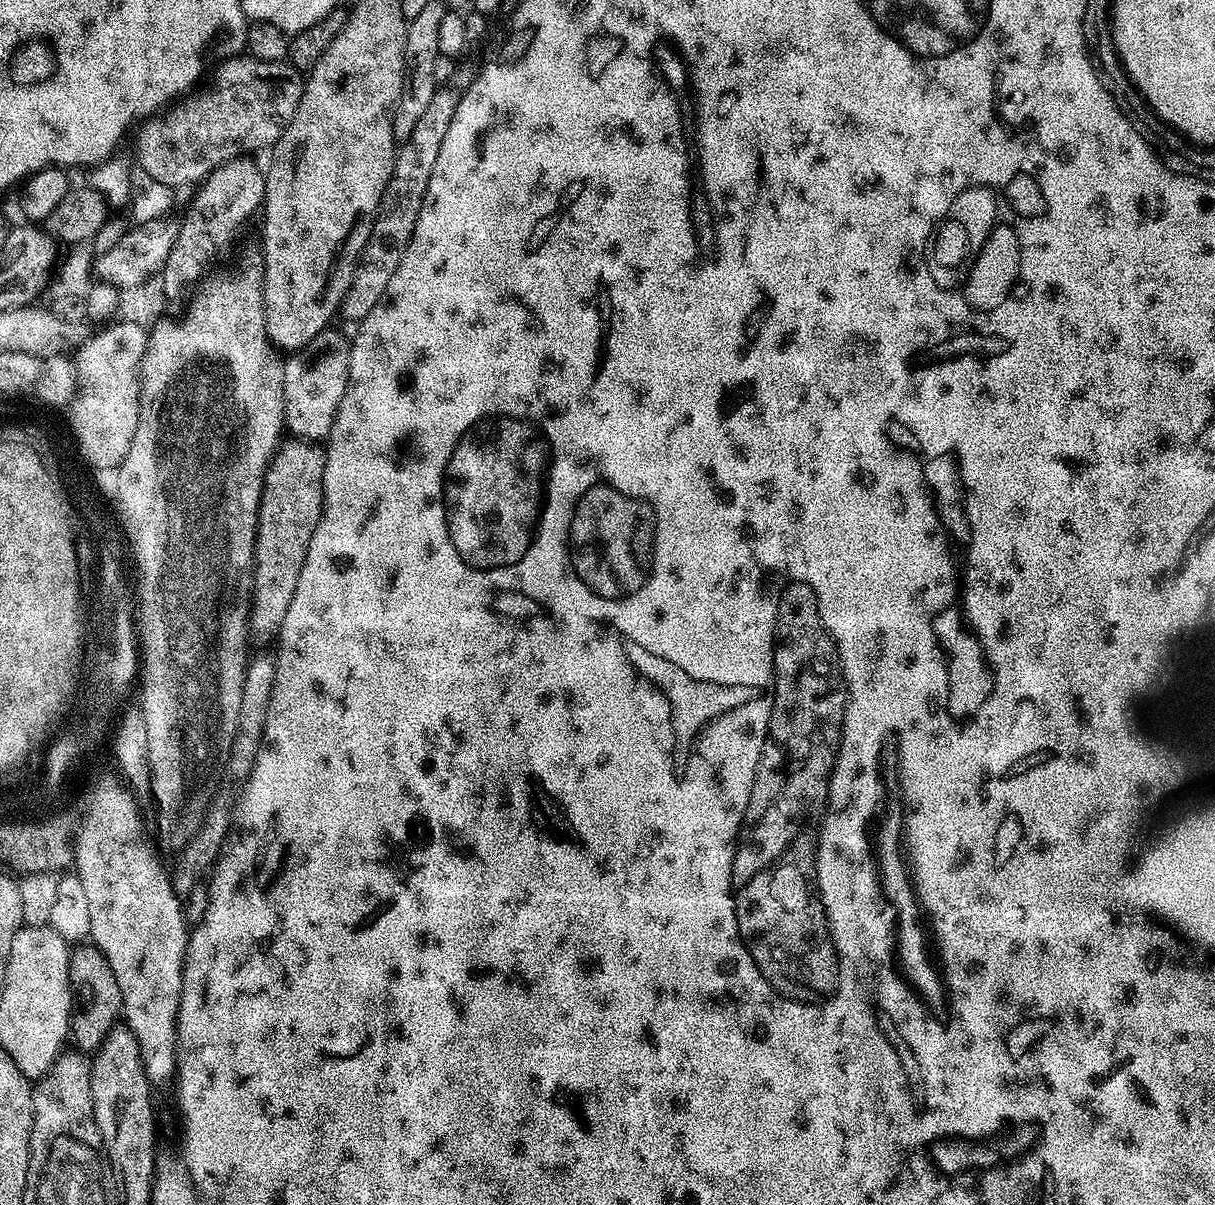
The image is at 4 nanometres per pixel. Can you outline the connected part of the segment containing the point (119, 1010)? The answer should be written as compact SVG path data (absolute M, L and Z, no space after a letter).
M91 942L81 943L71 949L68 958L68 980L72 983L72 994L78 1005L72 1013L71 1043L76 1043L73 1044L75 1051L81 1054L94 1054L121 1019L124 1010L122 990L118 990L114 970L110 970L106 958Z

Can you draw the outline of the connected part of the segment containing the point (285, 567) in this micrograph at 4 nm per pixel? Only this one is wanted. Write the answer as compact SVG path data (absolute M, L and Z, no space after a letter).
M309 442L307 446L290 446L286 450L277 448L275 456L268 464L268 473L264 476L264 493L260 499L260 513L256 527L256 567L252 574L252 615L250 628L260 636L275 637L282 626L282 618L286 618L286 610L290 610L290 601L294 599L294 590L298 590L298 574L302 574L302 562L306 562L306 550L310 550L310 538L314 538L314 530L324 512L324 475L326 474L326 451L319 443Z

